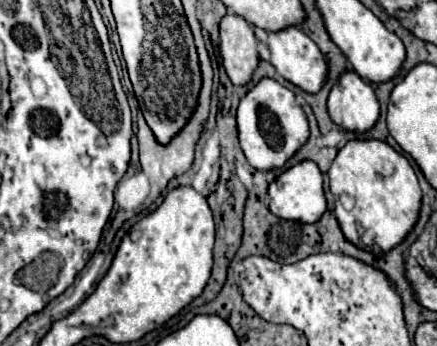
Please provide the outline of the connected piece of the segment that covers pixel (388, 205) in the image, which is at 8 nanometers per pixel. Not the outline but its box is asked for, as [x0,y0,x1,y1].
[329,139,421,251]

